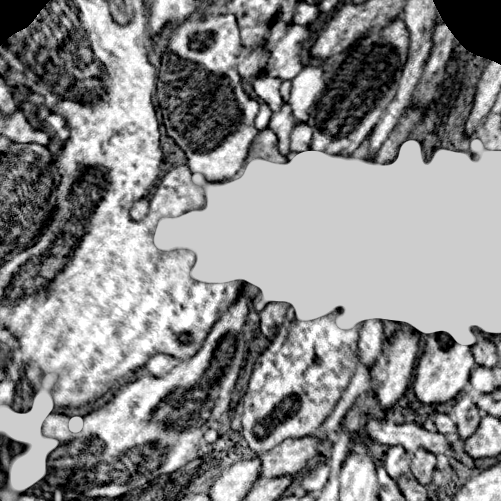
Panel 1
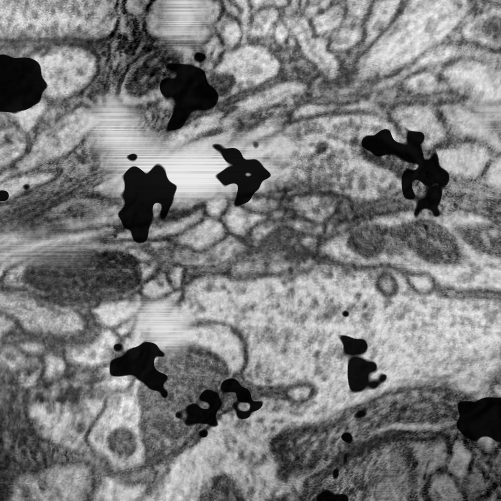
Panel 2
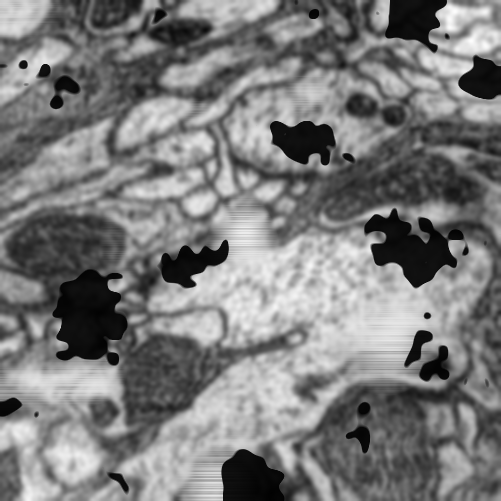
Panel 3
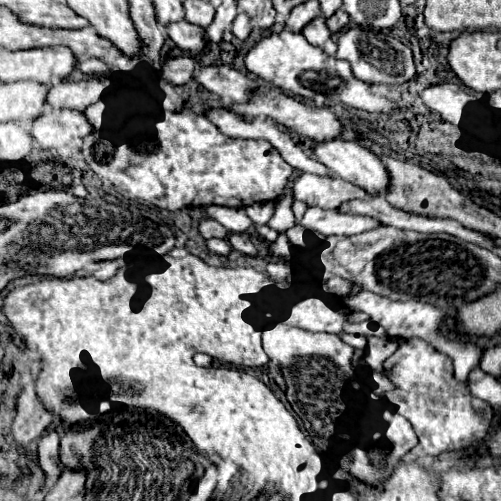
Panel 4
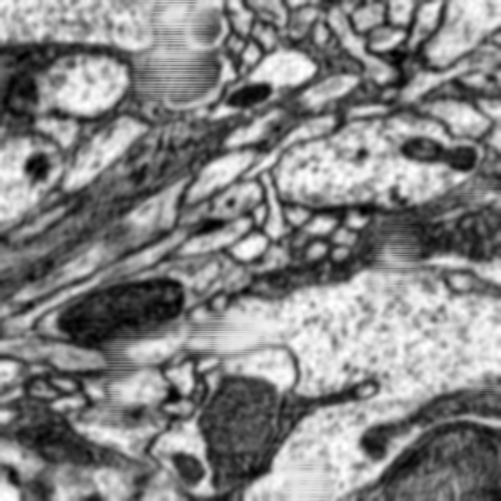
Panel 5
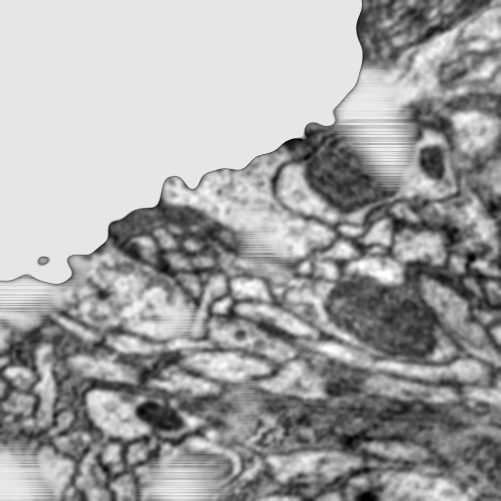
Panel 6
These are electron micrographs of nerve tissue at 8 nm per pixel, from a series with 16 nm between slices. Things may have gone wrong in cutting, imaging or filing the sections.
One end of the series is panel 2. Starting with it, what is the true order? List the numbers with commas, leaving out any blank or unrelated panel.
2, 1, 6, 5, 3, 4

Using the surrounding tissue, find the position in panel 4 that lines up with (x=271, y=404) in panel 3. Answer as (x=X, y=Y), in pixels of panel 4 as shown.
(x=232, y=425)

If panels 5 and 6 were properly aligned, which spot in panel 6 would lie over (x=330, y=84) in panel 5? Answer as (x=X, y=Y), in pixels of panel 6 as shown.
(x=87, y=371)

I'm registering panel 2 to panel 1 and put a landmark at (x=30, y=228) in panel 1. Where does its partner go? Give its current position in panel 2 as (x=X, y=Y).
(x=375, y=449)

